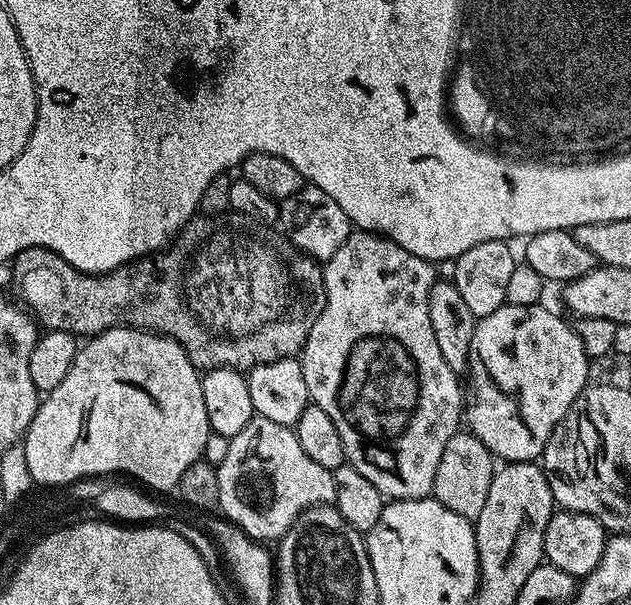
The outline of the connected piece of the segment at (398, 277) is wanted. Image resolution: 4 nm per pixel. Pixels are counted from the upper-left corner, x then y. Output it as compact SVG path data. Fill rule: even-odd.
M352 229L351 235L333 252L328 262L322 263L323 287L327 299L323 305L321 316L313 324L309 336L305 340L299 363L305 376L305 388L308 399L319 406L333 420L337 433L341 435L341 444L345 444L346 465L357 468L365 480L373 483L373 488L383 494L384 499L400 502L401 500L417 500L426 498L433 491L433 480L437 476L437 464L441 464L441 452L445 452L445 444L449 436L460 433L461 419L465 414L465 390L459 387L460 375L445 364L445 356L441 356L441 348L437 348L437 336L433 336L433 324L429 324L429 292L437 280L436 267L421 256L413 256L401 244L384 238L381 234L372 234L369 230Z

